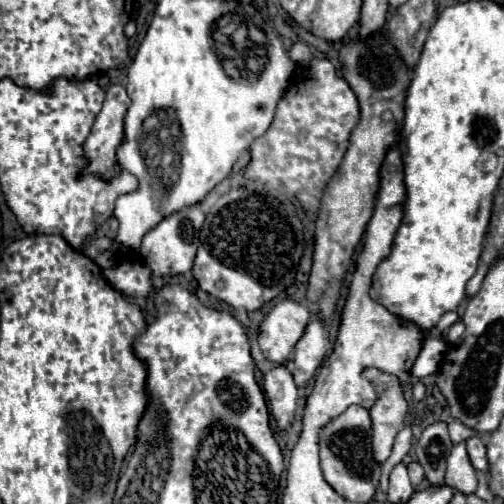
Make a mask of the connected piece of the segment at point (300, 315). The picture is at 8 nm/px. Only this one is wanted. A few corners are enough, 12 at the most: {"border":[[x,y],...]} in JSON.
{"border":[[291,298],[277,302],[259,326],[263,356],[285,362],[311,312]]}

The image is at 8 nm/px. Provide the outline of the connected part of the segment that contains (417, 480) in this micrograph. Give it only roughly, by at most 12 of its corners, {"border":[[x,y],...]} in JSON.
{"border":[[411,462],[409,480],[413,486],[423,484],[423,468]]}

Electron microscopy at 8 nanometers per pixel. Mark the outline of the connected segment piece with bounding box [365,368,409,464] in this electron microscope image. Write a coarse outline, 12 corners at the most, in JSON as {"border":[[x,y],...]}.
{"border":[[367,368],[371,408],[373,456],[391,454],[409,406],[397,378]]}

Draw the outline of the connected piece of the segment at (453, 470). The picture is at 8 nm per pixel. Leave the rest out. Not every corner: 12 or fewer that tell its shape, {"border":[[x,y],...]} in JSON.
{"border":[[465,444],[447,458],[445,484],[473,494],[477,474]]}

